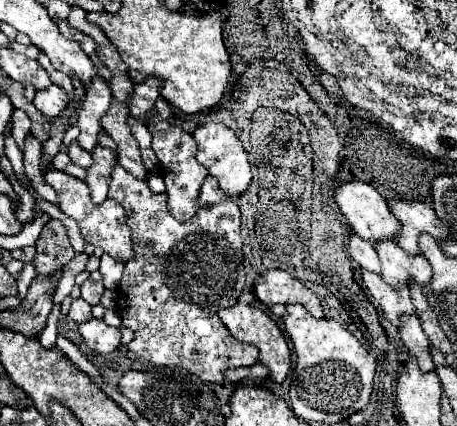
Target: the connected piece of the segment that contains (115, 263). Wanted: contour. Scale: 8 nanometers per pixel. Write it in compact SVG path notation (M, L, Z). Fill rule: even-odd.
M103 253L100 257L99 271L103 276L103 285L105 289L117 289L121 273L123 273L125 263L121 263L117 257L111 257L109 253Z

